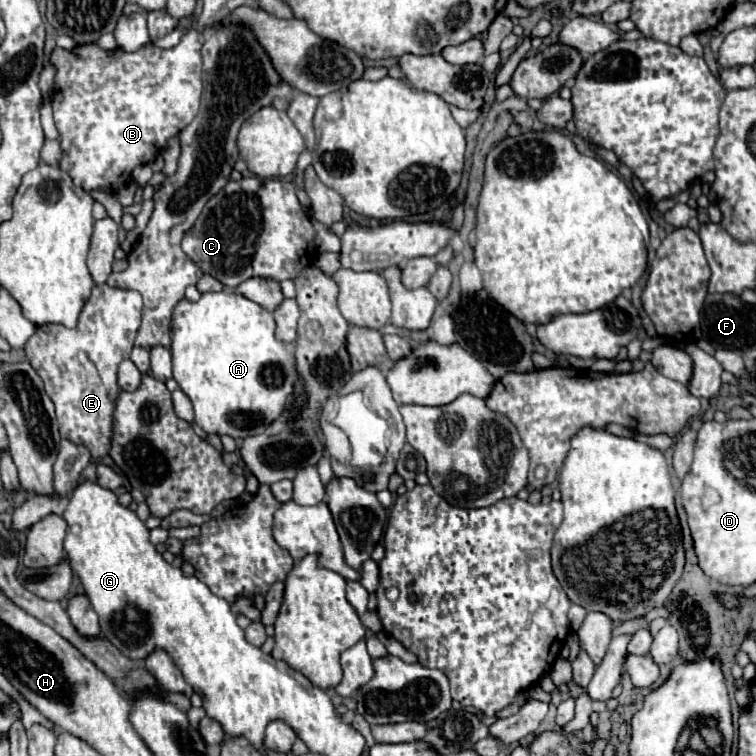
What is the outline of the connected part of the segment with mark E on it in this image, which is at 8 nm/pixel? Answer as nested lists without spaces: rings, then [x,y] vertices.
[[[106,283],[96,285],[92,289],[92,295],[86,303],[86,307],[80,313],[80,321],[74,329],[62,327],[62,325],[42,325],[38,331],[30,337],[24,351],[28,353],[30,365],[36,369],[36,373],[44,381],[44,389],[48,397],[56,405],[56,417],[60,425],[60,435],[64,439],[70,439],[76,445],[84,445],[92,461],[100,461],[108,455],[114,435],[114,405],[116,397],[120,393],[120,387],[116,383],[118,365],[122,359],[130,357],[130,351],[134,347],[136,331],[140,327],[140,309],[142,309],[142,297],[136,291],[126,289],[112,289]]]

